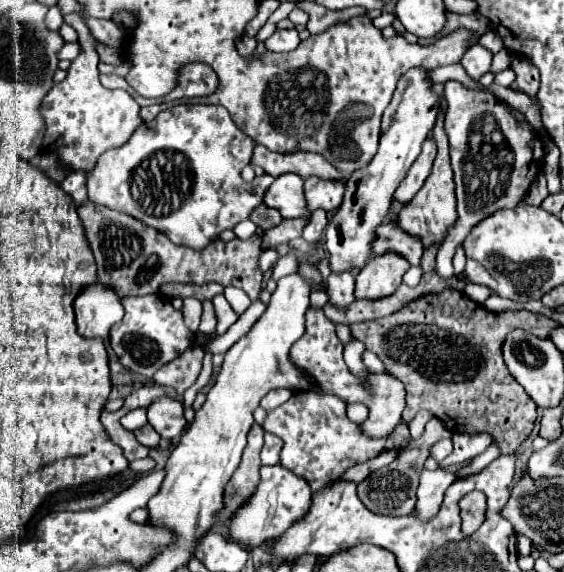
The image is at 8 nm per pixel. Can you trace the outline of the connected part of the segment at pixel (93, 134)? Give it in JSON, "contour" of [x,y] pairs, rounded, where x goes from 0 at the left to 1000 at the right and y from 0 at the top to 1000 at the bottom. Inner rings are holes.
{"contour":[[[113,28],[113,38],[124,42],[135,56],[138,56],[138,73],[145,80],[145,94],[128,105],[124,119],[121,119],[121,133],[106,143],[96,147],[92,157],[78,168],[74,182],[71,182],[71,203],[78,210],[78,241],[74,241],[74,262],[78,266],[96,266],[99,280],[110,294],[124,297],[124,301],[149,301],[152,308],[160,308],[160,301],[167,297],[177,269],[184,269],[195,259],[213,259],[216,252],[223,252],[234,238],[234,231],[252,217],[248,206],[248,185],[230,171],[227,161],[216,157],[191,157],[177,147],[174,140],[174,94],[167,87],[170,70],[160,66],[160,56],[152,49],[152,42],[145,42],[145,35],[138,35],[138,28]]]}

